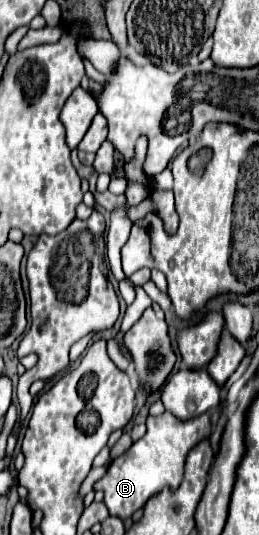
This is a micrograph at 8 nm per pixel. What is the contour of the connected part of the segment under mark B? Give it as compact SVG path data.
M165 412L159 418L149 416L147 418L147 434L137 440L123 456L115 458L111 462L111 470L107 468L107 474L93 484L93 490L101 490L105 494L103 502L109 508L111 516L129 518L133 512L145 506L145 500L149 500L155 492L163 490L165 486L179 486L179 480L183 476L183 464L185 456L203 438L211 434L209 414L197 416L195 420L187 420L187 424L181 424L181 420L175 420L169 412Z

